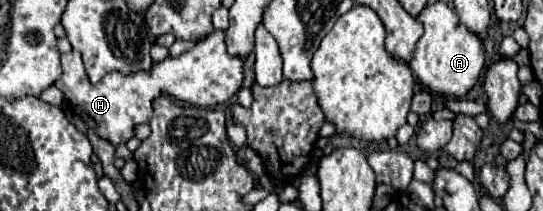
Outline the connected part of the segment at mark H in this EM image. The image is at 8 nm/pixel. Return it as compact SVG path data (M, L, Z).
M223 31L209 33L205 39L197 41L191 51L185 51L179 57L167 57L153 63L149 71L135 71L131 75L111 71L97 85L87 79L77 51L61 55L61 65L63 75L55 81L55 87L65 95L65 101L71 105L75 115L79 115L101 139L107 139L113 145L127 143L135 135L137 125L151 121L153 101L161 93L195 107L215 107L227 103L239 91L243 81L243 61L227 55Z

